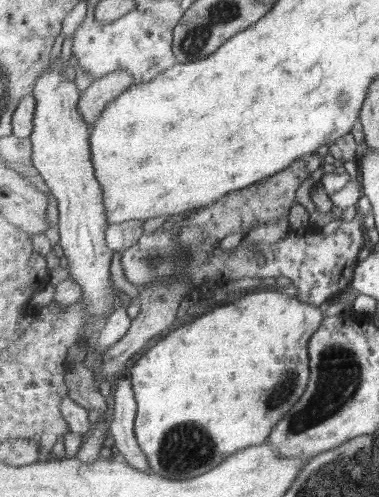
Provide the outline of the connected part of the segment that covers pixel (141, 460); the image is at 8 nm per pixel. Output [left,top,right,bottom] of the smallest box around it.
[109,378,152,471]

